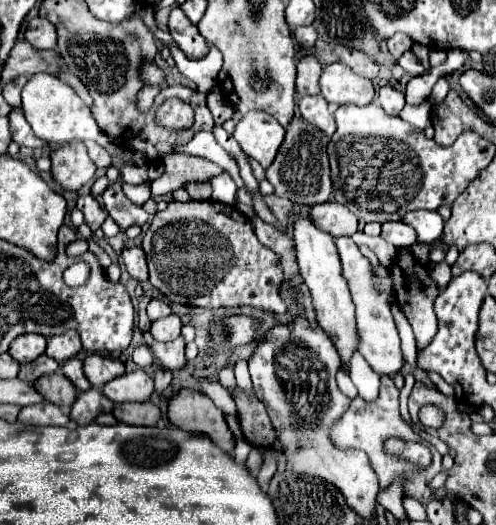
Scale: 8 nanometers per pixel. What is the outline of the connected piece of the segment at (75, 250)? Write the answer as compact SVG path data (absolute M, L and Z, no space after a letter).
M78 239L66 247L66 253L69 257L75 258L84 254L88 250L88 242Z

